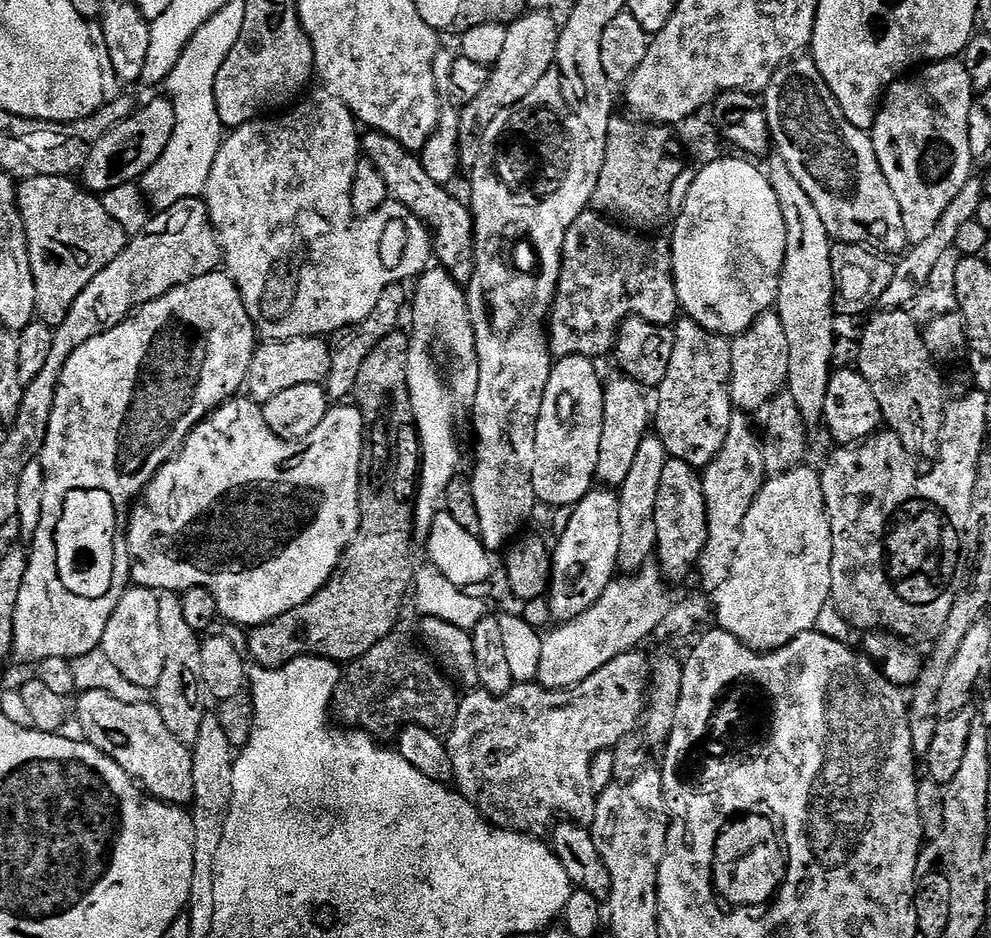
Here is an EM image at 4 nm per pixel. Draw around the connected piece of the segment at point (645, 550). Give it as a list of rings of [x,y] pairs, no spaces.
[[[655,434],[645,435],[638,446],[634,464],[626,474],[626,482],[618,489],[618,560],[616,567],[621,573],[635,574],[653,559],[656,550],[656,527],[653,514],[658,486],[662,480],[662,470],[670,459],[662,446],[660,437]]]

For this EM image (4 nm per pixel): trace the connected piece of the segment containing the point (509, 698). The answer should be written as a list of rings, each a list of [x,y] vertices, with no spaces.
[[[633,650],[614,658],[614,662],[606,662],[602,670],[590,674],[586,682],[573,688],[549,690],[531,682],[517,683],[504,696],[492,696],[483,690],[465,695],[454,726],[446,736],[452,780],[460,795],[466,797],[489,824],[512,832],[540,834],[553,823],[555,812],[561,812],[564,815],[561,817],[569,821],[591,825],[594,807],[594,788],[589,783],[591,762],[597,753],[615,749],[621,738],[637,731],[646,707],[649,671],[649,657],[644,657],[640,650]]]

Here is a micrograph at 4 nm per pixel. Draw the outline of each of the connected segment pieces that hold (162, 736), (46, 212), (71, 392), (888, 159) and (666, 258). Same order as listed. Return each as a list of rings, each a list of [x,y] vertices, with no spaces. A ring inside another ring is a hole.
[[[93,688],[79,693],[80,701],[74,704],[74,720],[80,723],[83,739],[104,752],[126,774],[138,778],[147,795],[166,804],[188,806],[194,794],[194,766],[189,745],[178,742],[170,734],[170,726],[162,722],[162,714],[155,703],[131,704]]]
[[[43,176],[42,178],[30,178],[29,180],[21,180],[16,186],[16,208],[20,212],[20,217],[24,223],[24,233],[26,234],[26,246],[28,247],[28,257],[30,258],[30,270],[34,278],[34,286],[36,287],[36,311],[38,320],[44,324],[48,324],[53,330],[62,322],[66,322],[66,314],[70,314],[70,306],[74,306],[74,302],[78,298],[78,294],[82,294],[82,290],[86,290],[86,286],[90,286],[90,282],[94,282],[94,278],[98,278],[100,271],[110,262],[114,262],[114,258],[118,254],[122,254],[122,250],[128,247],[130,239],[129,233],[124,233],[124,228],[108,213],[108,208],[103,204],[99,195],[93,194],[87,188],[79,183],[75,184],[72,176]]]
[[[213,270],[202,278],[194,278],[190,282],[174,286],[174,290],[162,294],[162,298],[154,298],[148,304],[143,304],[118,326],[82,342],[82,346],[78,346],[78,350],[74,350],[70,358],[66,358],[66,366],[62,366],[62,374],[58,378],[54,394],[54,410],[50,410],[50,426],[46,430],[46,442],[38,457],[40,465],[44,467],[46,494],[42,494],[42,522],[38,522],[36,537],[30,541],[28,569],[14,614],[12,651],[17,661],[20,659],[39,662],[48,658],[60,658],[72,662],[97,651],[103,645],[110,618],[132,579],[132,563],[128,557],[128,514],[134,501],[156,477],[158,470],[162,470],[164,463],[176,459],[176,453],[180,451],[185,438],[191,434],[194,426],[201,424],[214,409],[233,399],[239,393],[236,391],[244,388],[244,379],[250,370],[250,362],[257,347],[258,333],[242,302],[238,286],[227,271]]]
[[[950,59],[923,65],[907,78],[890,85],[882,97],[876,121],[870,129],[872,149],[880,172],[888,183],[895,211],[901,212],[900,224],[908,232],[926,234],[930,231],[942,218],[946,206],[950,206],[973,175],[974,157],[968,137],[968,115],[974,107],[972,95],[974,89],[970,78],[964,73],[963,63]]]
[[[595,210],[584,212],[570,226],[564,239],[556,298],[546,325],[553,357],[609,355],[621,324],[632,316],[641,316],[657,326],[677,319],[671,255],[644,236]]]

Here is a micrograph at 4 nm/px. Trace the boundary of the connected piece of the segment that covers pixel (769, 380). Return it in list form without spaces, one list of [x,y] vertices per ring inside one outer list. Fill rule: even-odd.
[[[775,310],[763,312],[745,332],[731,341],[731,348],[730,397],[732,403],[741,413],[756,414],[764,403],[785,387],[788,379],[788,347],[782,331],[780,315]]]

